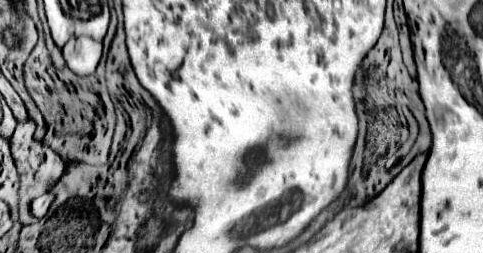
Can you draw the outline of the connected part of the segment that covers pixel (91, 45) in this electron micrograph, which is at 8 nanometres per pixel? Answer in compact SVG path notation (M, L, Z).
M72 37L62 47L62 57L66 61L66 67L78 75L88 77L94 73L100 57L102 57L102 43L90 39L90 37Z

